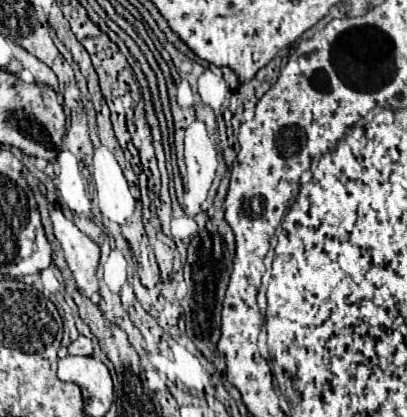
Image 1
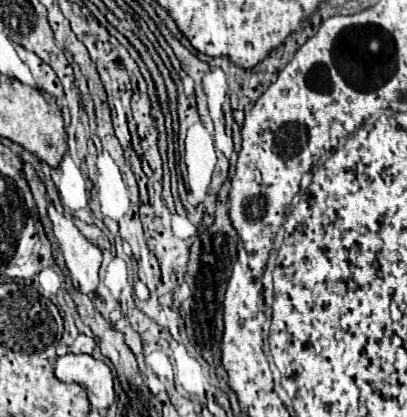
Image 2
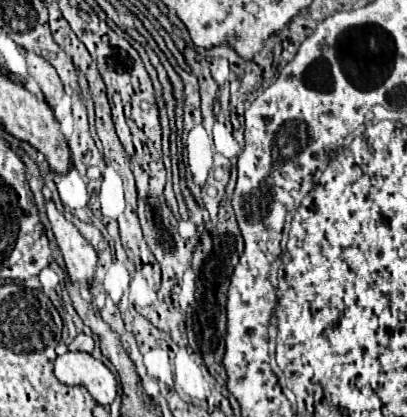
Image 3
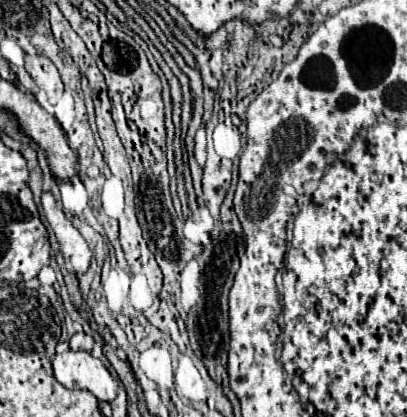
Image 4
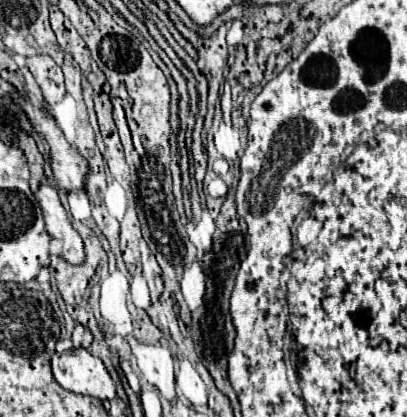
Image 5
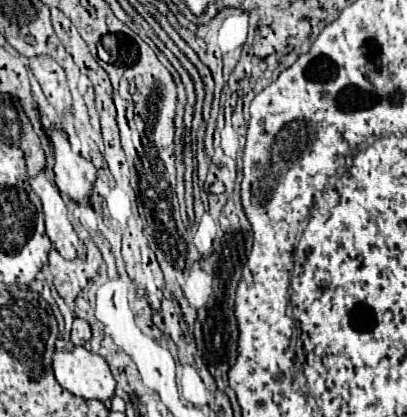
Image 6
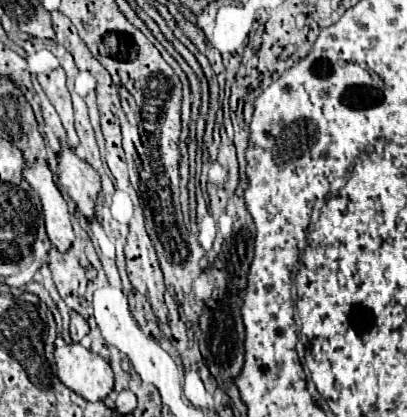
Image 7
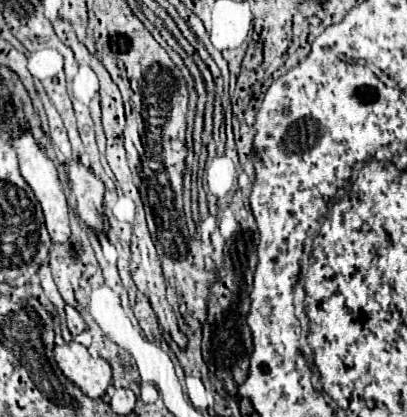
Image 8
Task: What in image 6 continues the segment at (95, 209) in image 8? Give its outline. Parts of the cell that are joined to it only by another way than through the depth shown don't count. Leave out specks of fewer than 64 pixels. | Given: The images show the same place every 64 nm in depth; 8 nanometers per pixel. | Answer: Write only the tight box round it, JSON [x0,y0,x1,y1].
[52,130,96,204]

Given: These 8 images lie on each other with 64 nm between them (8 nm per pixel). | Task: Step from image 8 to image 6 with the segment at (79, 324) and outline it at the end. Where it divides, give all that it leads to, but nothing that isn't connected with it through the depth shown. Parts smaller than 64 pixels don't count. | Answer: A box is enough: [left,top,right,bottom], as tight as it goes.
[72,318,90,346]

